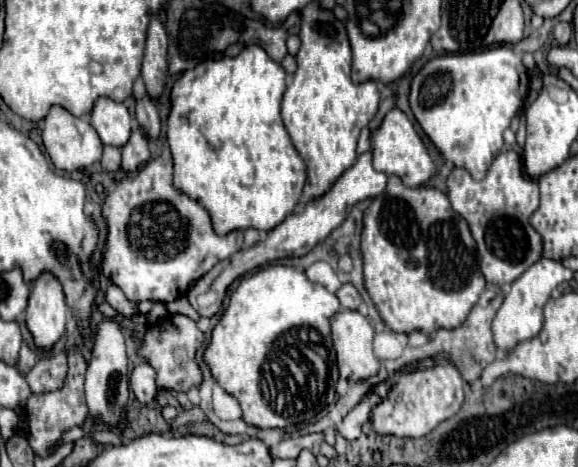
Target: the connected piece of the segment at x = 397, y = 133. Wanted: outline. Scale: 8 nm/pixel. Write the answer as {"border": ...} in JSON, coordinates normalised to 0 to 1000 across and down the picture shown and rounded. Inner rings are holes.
{"border":[[[687,231],[673,236],[652,278],[642,283],[642,330],[645,330],[645,355],[656,368],[666,368],[670,377],[690,377],[697,394],[704,398],[728,398],[753,373],[753,351],[735,321],[732,300],[718,283],[711,257]]]}

